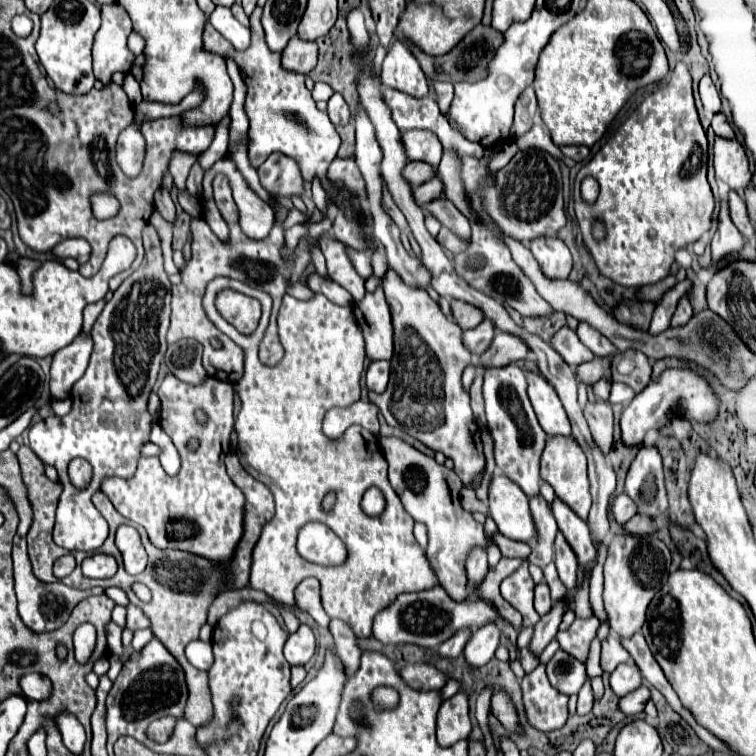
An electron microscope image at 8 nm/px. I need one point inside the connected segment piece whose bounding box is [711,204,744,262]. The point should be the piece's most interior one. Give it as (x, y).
(728, 240)

